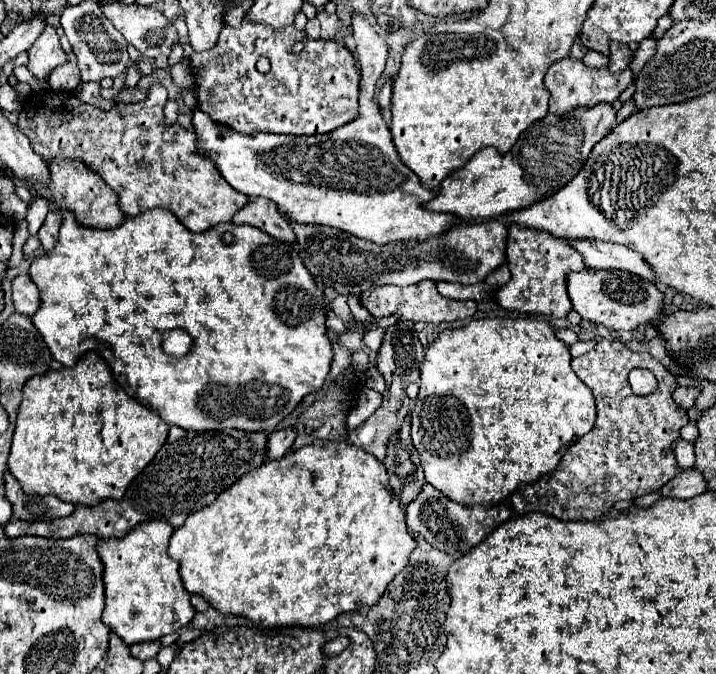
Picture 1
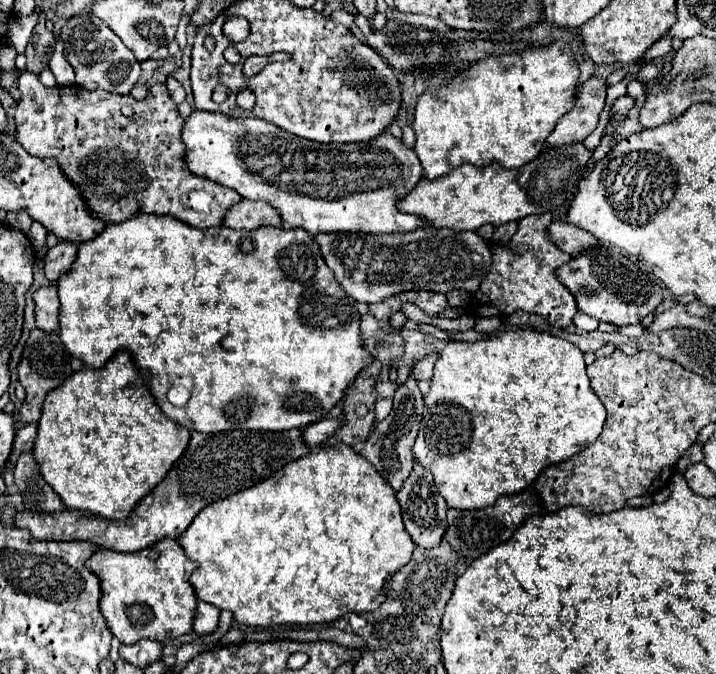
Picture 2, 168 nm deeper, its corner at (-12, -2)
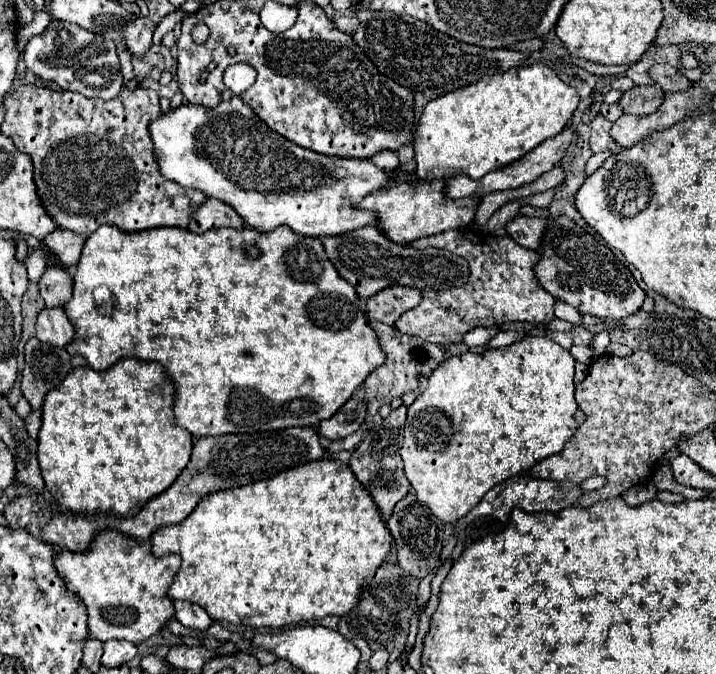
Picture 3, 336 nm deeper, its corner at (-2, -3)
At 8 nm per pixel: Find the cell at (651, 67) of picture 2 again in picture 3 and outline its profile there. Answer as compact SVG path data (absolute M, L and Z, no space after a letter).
M654 65L650 69L650 77L660 83L660 87L664 89L664 93L678 93L678 91L686 91L690 89L690 81L672 65Z

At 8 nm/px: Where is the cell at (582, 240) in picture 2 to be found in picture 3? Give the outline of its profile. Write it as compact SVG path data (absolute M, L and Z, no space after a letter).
M518 215L506 223L508 235L516 243L522 243L522 247L526 247L526 249L538 249L540 247L544 229L546 229L546 219L526 217L526 215Z

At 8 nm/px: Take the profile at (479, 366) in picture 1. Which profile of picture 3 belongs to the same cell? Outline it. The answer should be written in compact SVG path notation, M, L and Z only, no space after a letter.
M526 337L508 347L448 357L434 369L426 389L408 407L400 455L416 499L430 507L434 517L456 523L474 509L494 485L520 475L548 455L560 453L576 433L574 411L574 357L548 337Z

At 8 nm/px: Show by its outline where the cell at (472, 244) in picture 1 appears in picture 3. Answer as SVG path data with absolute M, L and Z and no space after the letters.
M374 225L360 227L356 231L348 231L344 235L322 239L330 261L338 267L338 273L348 279L348 283L358 291L360 299L368 299L370 295L382 291L382 287L392 285L408 285L416 289L452 289L460 287L468 281L470 269L466 259L450 255L442 249L426 249L414 251L404 245L390 243Z

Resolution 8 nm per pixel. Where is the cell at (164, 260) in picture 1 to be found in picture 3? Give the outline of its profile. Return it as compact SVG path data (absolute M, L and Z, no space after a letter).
M100 227L86 239L82 257L76 265L74 275L74 295L64 305L64 311L74 325L74 341L66 347L70 355L82 355L88 365L96 371L110 369L120 359L148 359L152 357L152 347L160 349L162 339L162 365L170 371L170 377L176 385L176 403L174 417L180 427L190 431L194 437L206 435L228 435L228 433L258 433L258 431L276 431L286 427L318 427L320 421L330 419L350 397L352 393L368 379L368 375L386 361L386 353L378 343L378 335L368 325L368 317L362 301L356 295L356 289L336 277L336 267L328 259L320 239L294 235L288 227L278 227L270 235L258 235L258 231L244 229L214 229L206 233L190 233L188 229L178 227L160 227L158 231L142 231L142 235L122 235L116 227Z

